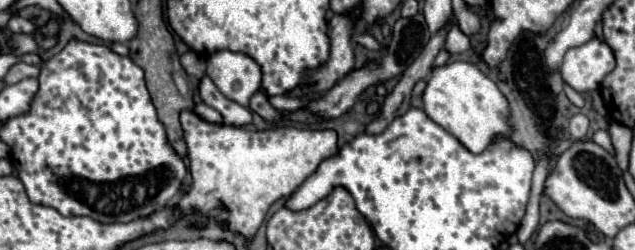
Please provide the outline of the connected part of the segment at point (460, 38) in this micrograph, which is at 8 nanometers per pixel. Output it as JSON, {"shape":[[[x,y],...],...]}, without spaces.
{"shape":[[[453,25],[449,35],[447,35],[447,41],[445,41],[445,49],[449,53],[463,53],[471,47],[471,41],[469,37],[459,29],[459,25]]]}

